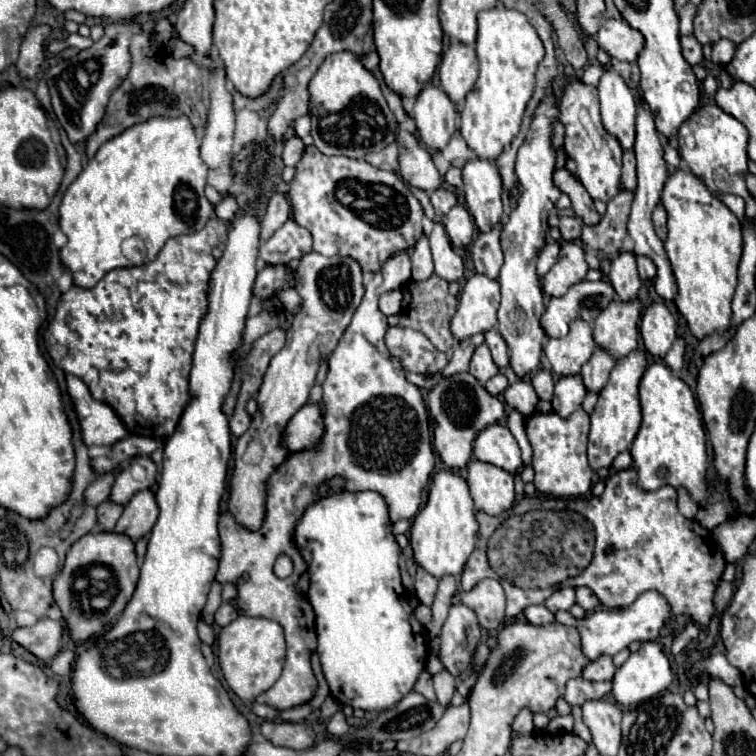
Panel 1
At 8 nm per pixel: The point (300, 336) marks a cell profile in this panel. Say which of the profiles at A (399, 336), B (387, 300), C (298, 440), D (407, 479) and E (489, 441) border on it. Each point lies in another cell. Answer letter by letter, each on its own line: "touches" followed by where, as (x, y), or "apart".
A: apart
B: apart
C: touches (286, 428)
D: touches (265, 503)
E: apart

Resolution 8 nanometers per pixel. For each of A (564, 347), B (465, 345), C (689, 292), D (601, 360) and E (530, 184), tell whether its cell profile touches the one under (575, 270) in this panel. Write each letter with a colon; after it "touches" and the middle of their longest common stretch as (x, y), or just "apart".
A: apart
B: apart
C: apart
D: apart
E: touches (541, 288)

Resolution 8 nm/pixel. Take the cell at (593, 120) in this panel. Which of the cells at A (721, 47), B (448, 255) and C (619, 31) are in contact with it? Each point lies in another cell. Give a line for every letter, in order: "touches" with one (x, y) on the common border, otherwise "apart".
A: apart
B: apart
C: apart

